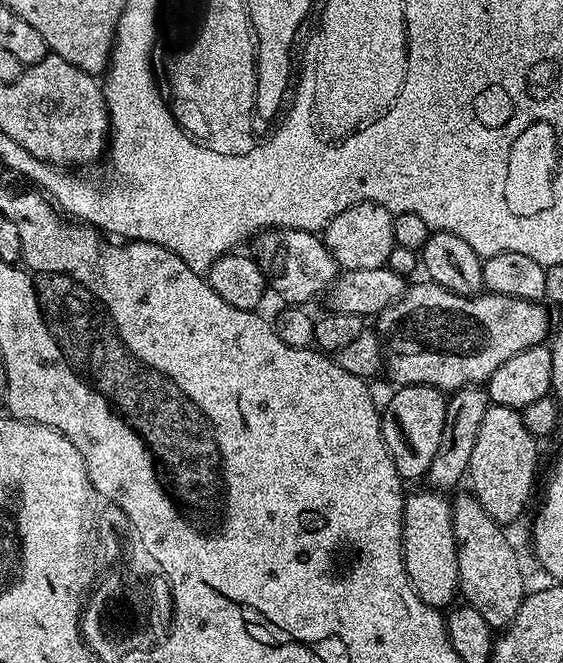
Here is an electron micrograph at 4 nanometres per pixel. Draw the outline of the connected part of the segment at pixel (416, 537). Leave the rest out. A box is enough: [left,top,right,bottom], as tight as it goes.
[404,490,460,610]

